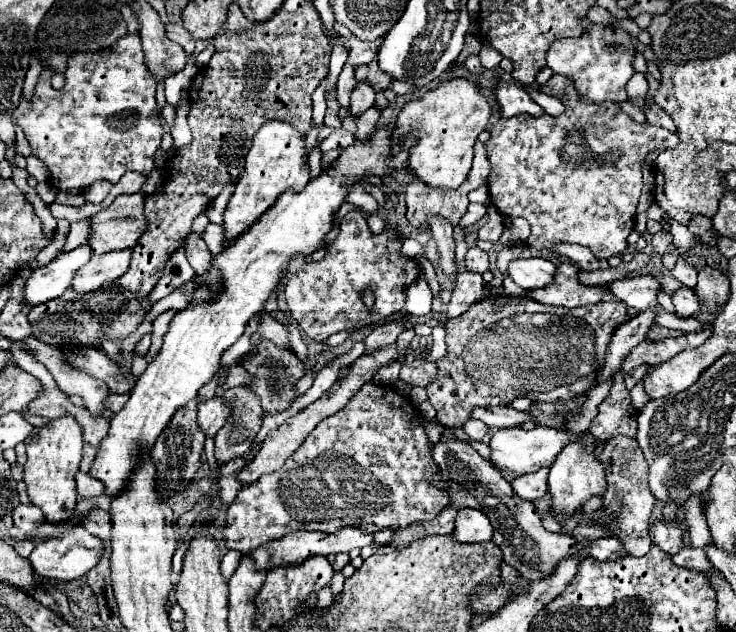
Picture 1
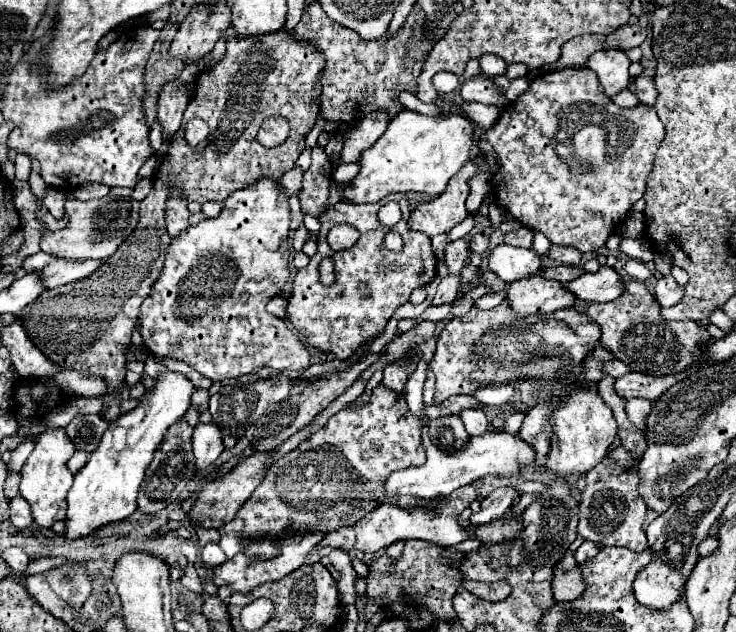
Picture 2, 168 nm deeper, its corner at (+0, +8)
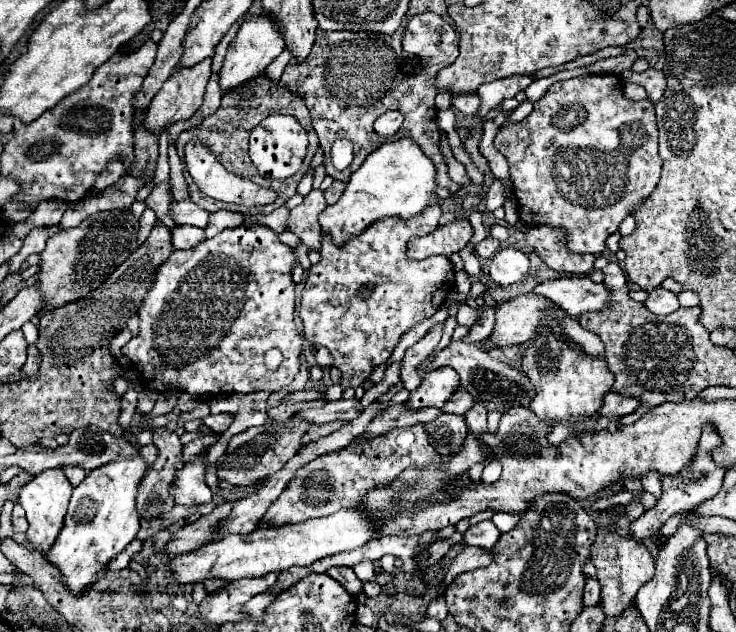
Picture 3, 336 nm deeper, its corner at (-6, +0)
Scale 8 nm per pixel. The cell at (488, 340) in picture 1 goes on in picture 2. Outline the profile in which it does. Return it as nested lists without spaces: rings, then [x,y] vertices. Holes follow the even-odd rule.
[[[503,302],[487,312],[471,308],[463,318],[453,318],[447,322],[429,364],[429,370],[435,374],[437,402],[443,402],[455,394],[473,394],[489,384],[515,386],[523,376],[543,376],[551,380],[565,366],[581,364],[589,350],[599,344],[599,326],[573,308],[539,316],[537,322],[527,322],[525,328],[525,320],[519,320],[507,306],[509,304]],[[535,358],[539,358],[541,366],[533,366]]]

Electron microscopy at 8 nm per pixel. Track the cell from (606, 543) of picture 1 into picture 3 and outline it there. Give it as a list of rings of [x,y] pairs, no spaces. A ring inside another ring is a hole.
[[[585,576],[585,590],[583,590],[583,602],[587,602],[587,606],[593,606],[595,602],[599,602],[599,592],[601,592],[601,586],[597,582],[597,578],[589,578]]]

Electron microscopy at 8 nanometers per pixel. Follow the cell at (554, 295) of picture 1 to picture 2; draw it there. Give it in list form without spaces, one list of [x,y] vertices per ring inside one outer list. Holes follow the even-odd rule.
[[[531,276],[509,284],[505,300],[509,302],[517,318],[527,318],[533,314],[549,314],[561,308],[569,308],[575,298],[557,280],[545,280],[541,276]]]

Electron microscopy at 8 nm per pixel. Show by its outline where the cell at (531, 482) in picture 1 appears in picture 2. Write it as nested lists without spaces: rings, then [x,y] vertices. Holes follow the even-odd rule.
[[[511,486],[493,490],[493,492],[481,502],[481,510],[471,514],[469,524],[475,526],[475,528],[479,528],[479,526],[485,526],[485,524],[493,522],[493,518],[501,518],[501,516],[511,508],[511,502],[513,502],[515,494],[519,494],[519,492],[517,492],[515,488],[511,488]]]

